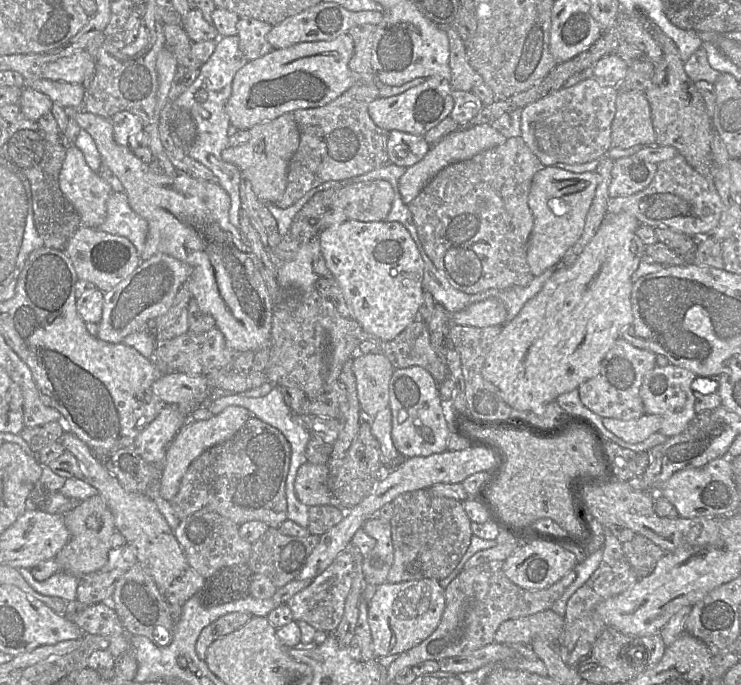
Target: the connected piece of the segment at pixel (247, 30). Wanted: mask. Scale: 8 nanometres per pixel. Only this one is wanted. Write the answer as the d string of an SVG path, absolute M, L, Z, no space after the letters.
M240 18L236 25L239 49L248 61L260 58L273 50L266 36L272 26L253 18Z

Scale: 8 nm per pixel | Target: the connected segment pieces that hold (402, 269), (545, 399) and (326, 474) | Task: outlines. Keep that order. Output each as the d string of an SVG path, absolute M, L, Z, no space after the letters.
M347 220L320 231L318 237L326 266L343 293L350 316L365 332L390 341L418 317L424 262L401 223Z
M607 212L598 231L584 247L577 260L569 267L556 270L545 282L542 289L524 304L517 316L503 325L500 334L493 342L485 359L482 368L482 376L499 389L503 400L510 407L518 411L540 410L548 403L556 400L558 396L579 388L581 384L599 374L601 363L605 355L612 348L615 341L621 336L622 331L633 321L630 299L633 285L632 274L638 268L643 256L646 255L646 245L636 234L639 226L640 222L630 214Z
M302 464L295 479L298 499L307 506L337 504L329 487L330 469L328 464Z

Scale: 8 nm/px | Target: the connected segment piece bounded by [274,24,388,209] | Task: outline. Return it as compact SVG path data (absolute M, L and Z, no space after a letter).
M364 24L347 33L354 44L348 68L357 74L357 82L332 102L316 108L292 112L299 130L299 145L287 171L287 186L283 197L274 203L288 208L311 189L327 182L353 178L371 172L388 163L386 142L388 132L374 124L368 114L370 102L379 97L381 84L371 65L371 52L376 25Z

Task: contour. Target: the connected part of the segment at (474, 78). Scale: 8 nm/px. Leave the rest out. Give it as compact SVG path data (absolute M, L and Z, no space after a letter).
M452 26L444 28L449 42L450 86L454 90L470 92L483 80L467 62L465 42L461 40L455 28Z

